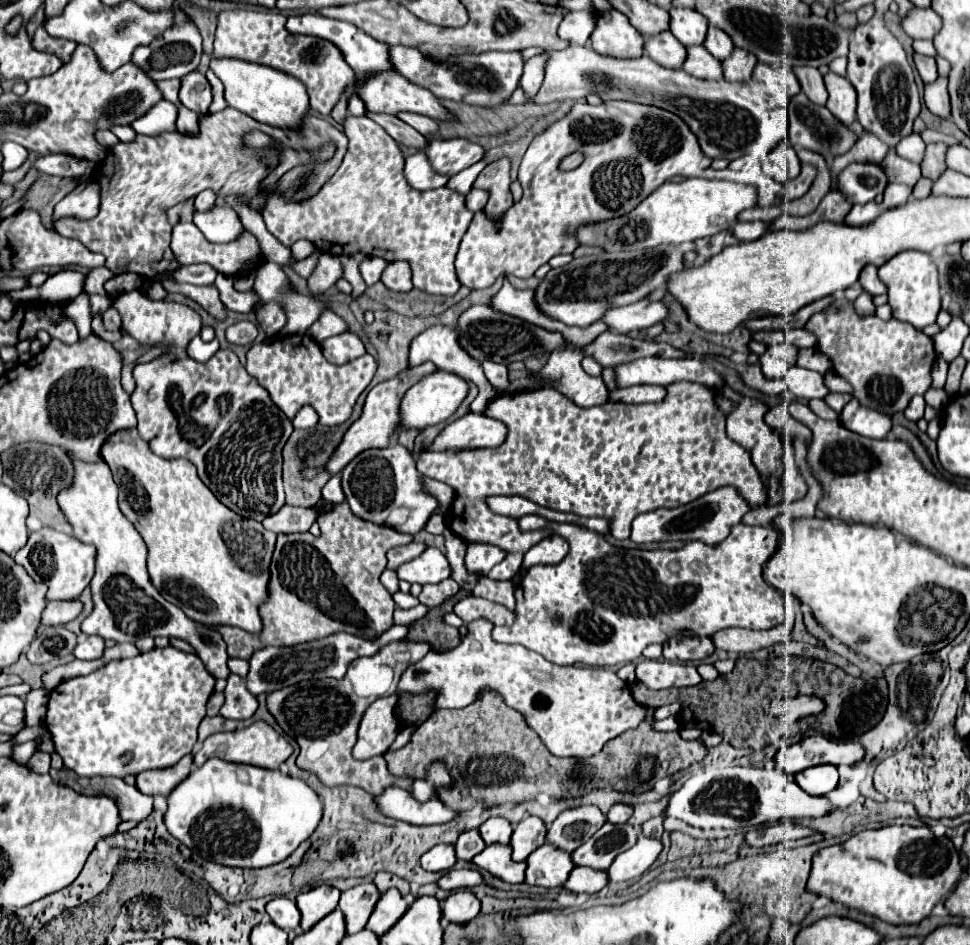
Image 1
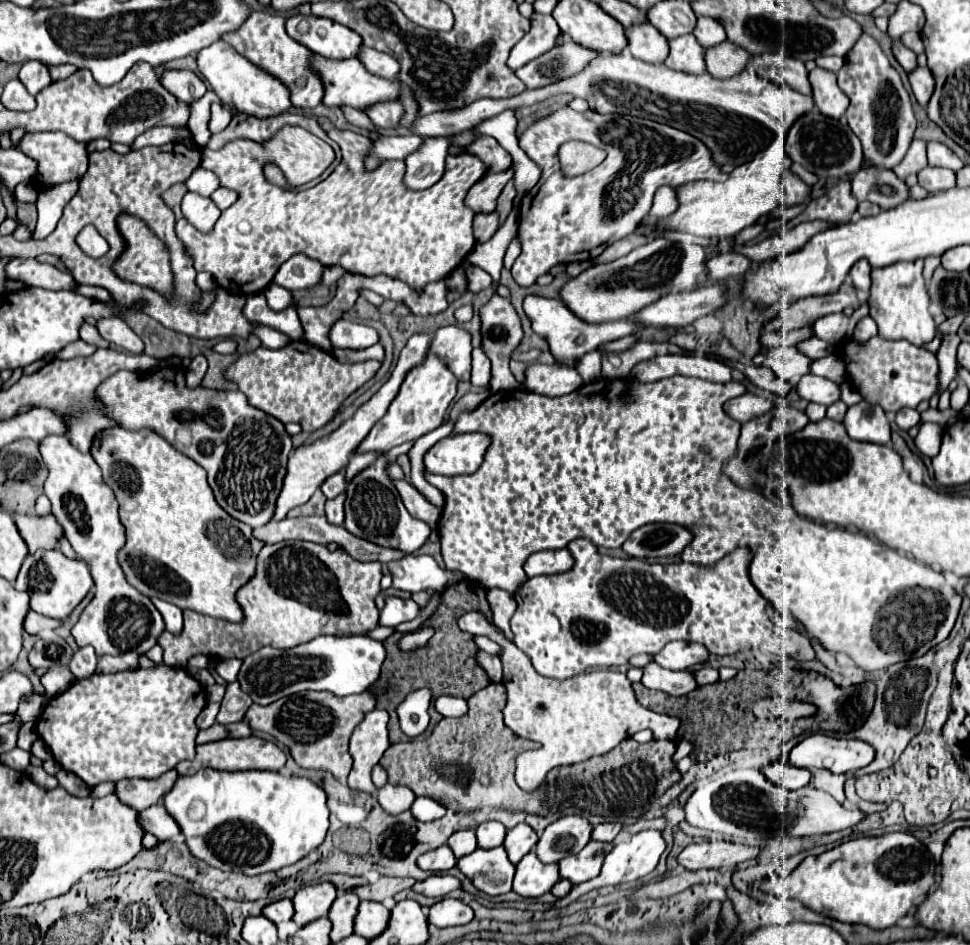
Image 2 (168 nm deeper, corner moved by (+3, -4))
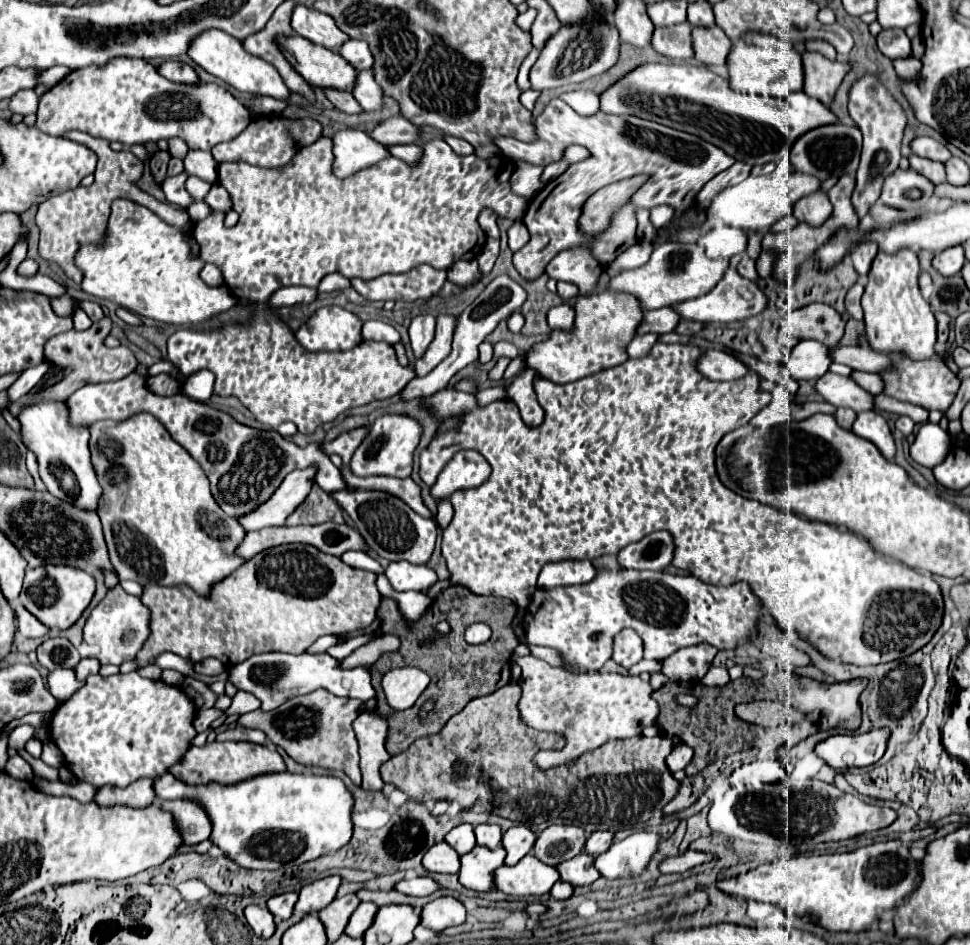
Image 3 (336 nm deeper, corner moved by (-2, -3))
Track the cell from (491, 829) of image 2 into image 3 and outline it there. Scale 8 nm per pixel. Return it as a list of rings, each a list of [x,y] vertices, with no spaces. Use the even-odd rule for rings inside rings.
[[[477,825],[475,827],[475,835],[477,835],[477,843],[483,845],[483,847],[489,847],[489,849],[495,849],[497,845],[501,845],[501,827],[499,825]]]

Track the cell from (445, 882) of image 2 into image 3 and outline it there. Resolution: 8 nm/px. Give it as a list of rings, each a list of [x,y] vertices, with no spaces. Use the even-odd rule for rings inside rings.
[[[411,877],[411,879],[401,879],[395,883],[395,891],[413,895],[413,897],[425,897],[435,891],[435,881],[431,877]]]

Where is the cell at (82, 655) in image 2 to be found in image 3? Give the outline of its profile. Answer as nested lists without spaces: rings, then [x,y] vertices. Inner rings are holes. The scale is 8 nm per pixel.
[[[81,659],[79,661],[79,667],[75,669],[77,673],[77,679],[79,681],[85,681],[89,675],[97,675],[99,673],[99,661],[97,659]]]

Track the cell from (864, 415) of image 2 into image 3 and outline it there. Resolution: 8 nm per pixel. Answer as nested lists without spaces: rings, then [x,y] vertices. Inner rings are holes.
[[[875,411],[859,413],[853,423],[853,433],[871,441],[881,451],[881,455],[885,455],[887,461],[895,457],[895,441],[893,441],[891,429],[879,413]]]

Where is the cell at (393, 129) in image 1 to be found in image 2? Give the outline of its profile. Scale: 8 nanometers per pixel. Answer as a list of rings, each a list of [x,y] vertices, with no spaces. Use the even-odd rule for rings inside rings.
[[[342,108],[342,110],[344,110],[344,116],[346,116],[346,120],[348,120],[350,124],[354,124],[354,126],[358,126],[358,128],[364,128],[364,130],[368,130],[368,132],[374,132],[374,130],[376,130],[374,122],[372,122],[364,112],[354,110],[354,108]]]

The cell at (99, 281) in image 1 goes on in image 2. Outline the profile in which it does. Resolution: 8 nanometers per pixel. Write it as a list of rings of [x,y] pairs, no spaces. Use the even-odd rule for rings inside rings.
[[[12,258],[6,264],[6,278],[22,280],[28,286],[40,286],[48,290],[74,290],[78,284],[68,272],[60,272],[50,264],[40,264],[36,260]]]

